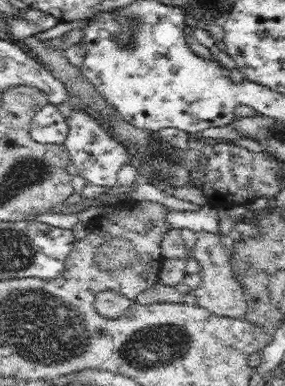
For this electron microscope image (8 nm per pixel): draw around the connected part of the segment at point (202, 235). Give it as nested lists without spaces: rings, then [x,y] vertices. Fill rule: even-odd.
[[[205,231],[197,233],[191,258],[197,260],[200,264],[201,282],[197,288],[190,289],[187,293],[190,301],[219,316],[245,318],[248,307],[246,294],[240,282],[235,278],[230,255],[225,246],[221,244],[219,234]]]

